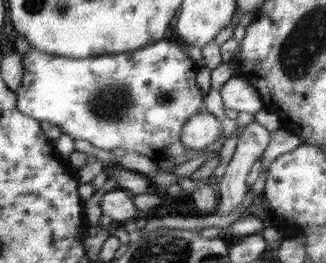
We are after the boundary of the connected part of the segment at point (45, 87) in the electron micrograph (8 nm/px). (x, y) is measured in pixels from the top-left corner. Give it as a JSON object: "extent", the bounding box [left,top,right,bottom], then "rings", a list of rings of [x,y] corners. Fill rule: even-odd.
{"extent":[16,39,226,162],"rings":[[[162,39],[150,46],[145,46],[140,48],[140,50],[130,51],[130,54],[108,54],[108,56],[96,56],[96,58],[79,58],[78,60],[72,60],[72,58],[60,58],[60,56],[52,56],[52,54],[44,54],[44,52],[31,47],[24,55],[22,55],[22,66],[24,66],[24,73],[22,74],[22,83],[20,89],[16,91],[16,104],[18,110],[22,111],[22,114],[33,118],[34,120],[40,122],[49,122],[50,124],[57,126],[64,134],[72,137],[73,140],[88,140],[92,146],[96,148],[101,148],[101,150],[116,150],[117,148],[124,148],[128,150],[128,153],[138,152],[142,156],[148,156],[154,162],[160,162],[168,158],[176,157],[186,157],[195,158],[196,156],[207,155],[208,158],[213,158],[215,156],[220,156],[219,148],[221,143],[226,141],[223,138],[219,141],[219,144],[211,149],[205,150],[192,150],[188,146],[182,144],[180,140],[180,133],[182,133],[182,127],[184,123],[200,111],[206,109],[206,104],[204,103],[204,97],[201,95],[200,89],[196,84],[196,76],[198,74],[199,65],[190,58],[190,55],[183,52],[174,41],[169,41],[168,39]]]}

